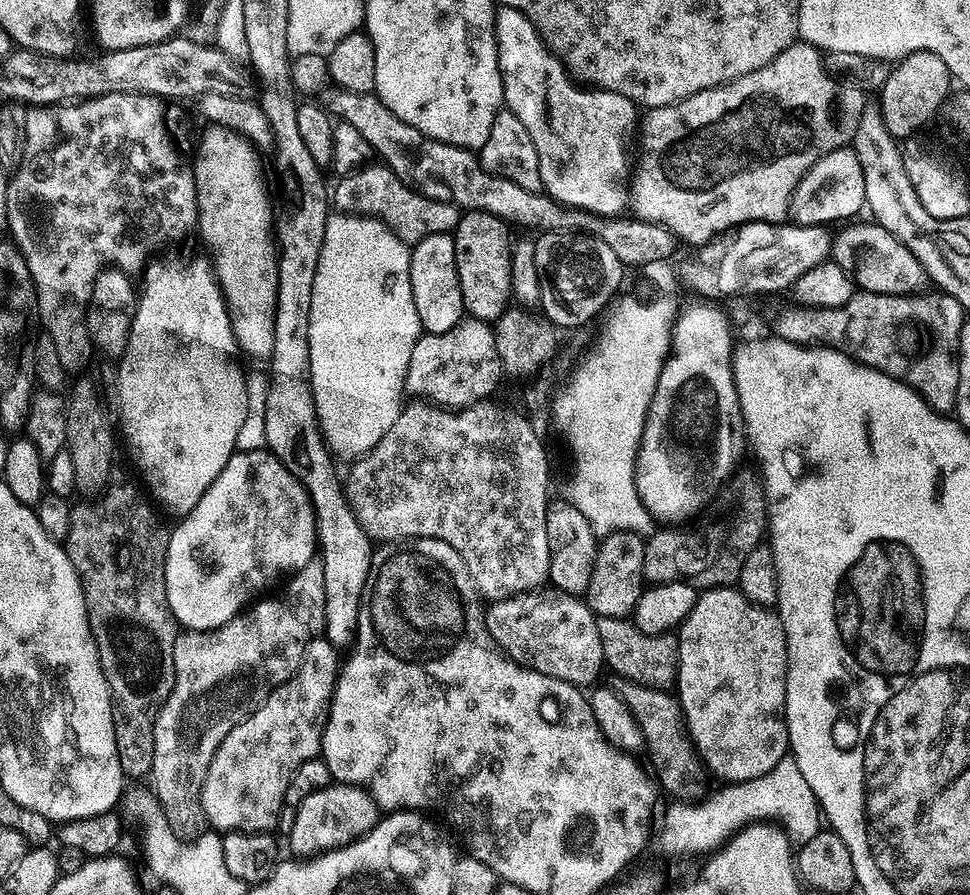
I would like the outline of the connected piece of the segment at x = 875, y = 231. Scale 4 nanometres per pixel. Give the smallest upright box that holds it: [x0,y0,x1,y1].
[830,223,929,297]

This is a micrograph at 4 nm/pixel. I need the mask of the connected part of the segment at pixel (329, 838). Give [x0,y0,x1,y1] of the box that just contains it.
[288,782,382,858]

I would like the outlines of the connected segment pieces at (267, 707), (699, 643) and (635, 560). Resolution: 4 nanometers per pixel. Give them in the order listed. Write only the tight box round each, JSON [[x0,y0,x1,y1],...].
[[200,638,341,833],[674,586,789,784],[586,532,646,617]]

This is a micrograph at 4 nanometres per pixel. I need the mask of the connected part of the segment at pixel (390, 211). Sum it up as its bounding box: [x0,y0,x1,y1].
[330,162,461,245]

